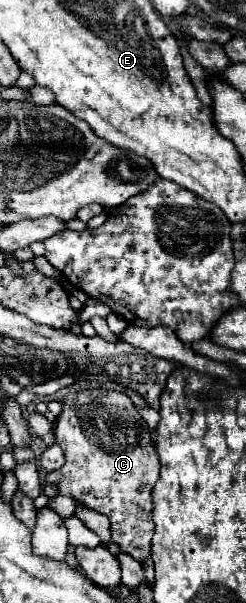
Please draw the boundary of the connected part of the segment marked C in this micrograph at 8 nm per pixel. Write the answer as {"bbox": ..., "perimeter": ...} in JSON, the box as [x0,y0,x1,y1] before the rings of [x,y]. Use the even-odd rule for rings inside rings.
{"bbox":[46,391,160,561],"perimeter":[[[84,391],[72,393],[64,399],[64,411],[58,417],[56,427],[56,441],[66,453],[66,465],[58,471],[46,475],[46,485],[56,485],[60,495],[72,497],[76,503],[94,509],[106,515],[112,523],[112,541],[120,545],[120,549],[132,555],[138,561],[150,557],[150,541],[154,535],[154,521],[152,521],[152,499],[150,491],[160,473],[158,453],[154,449],[152,431],[148,429],[146,421],[142,419],[140,411],[134,407],[132,399],[122,391]]]}

